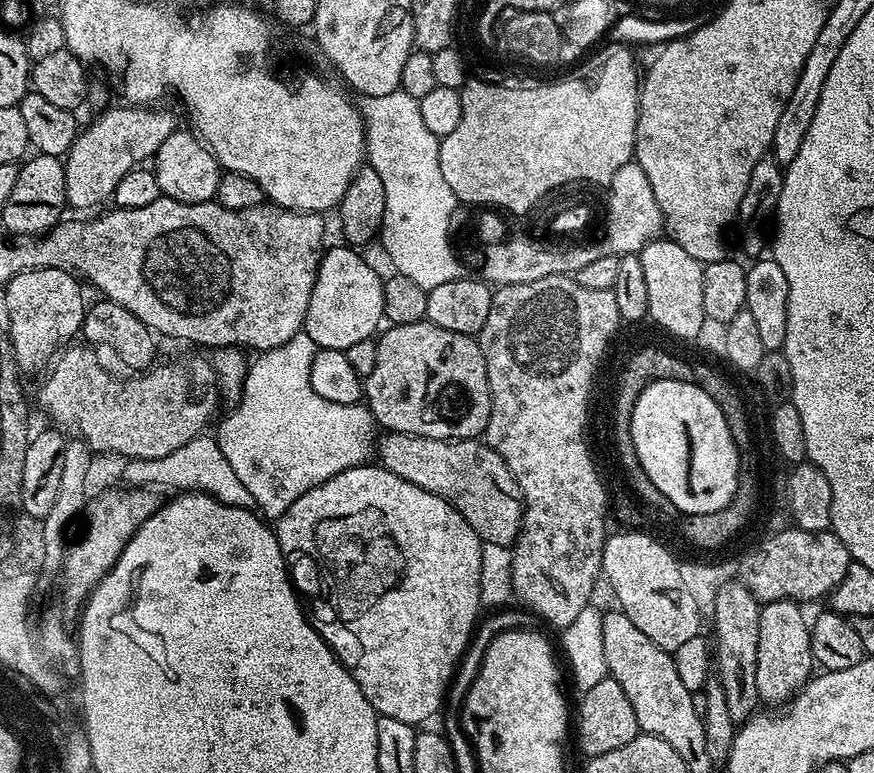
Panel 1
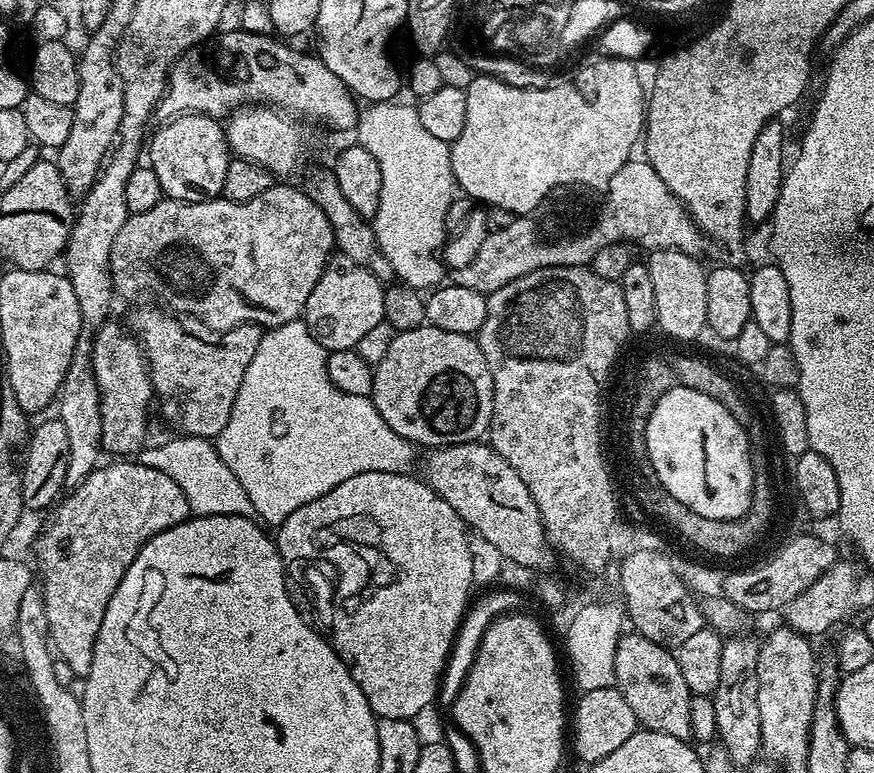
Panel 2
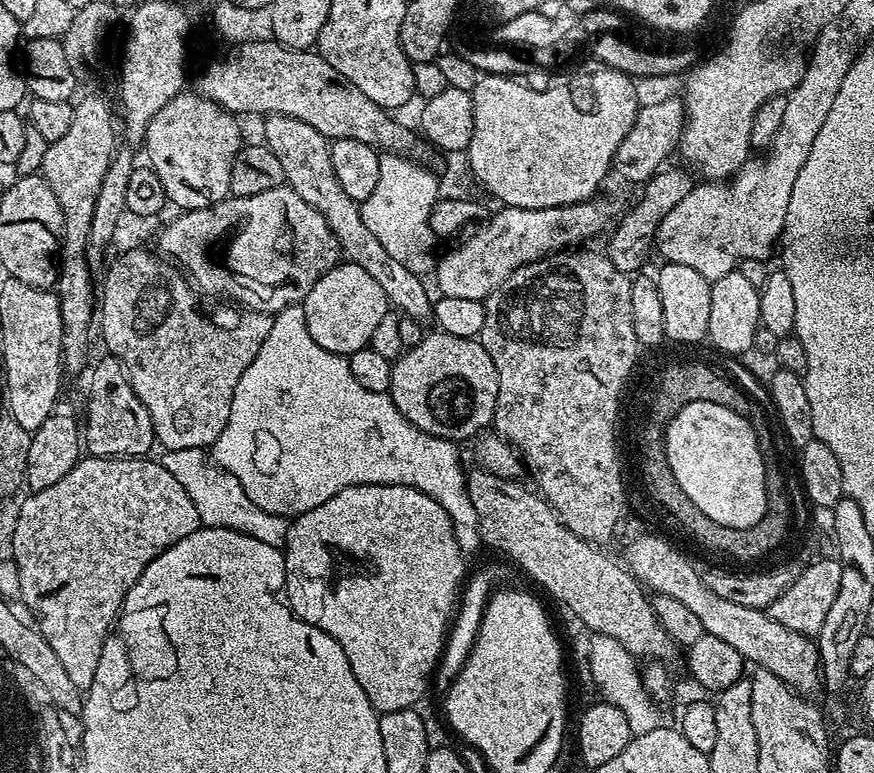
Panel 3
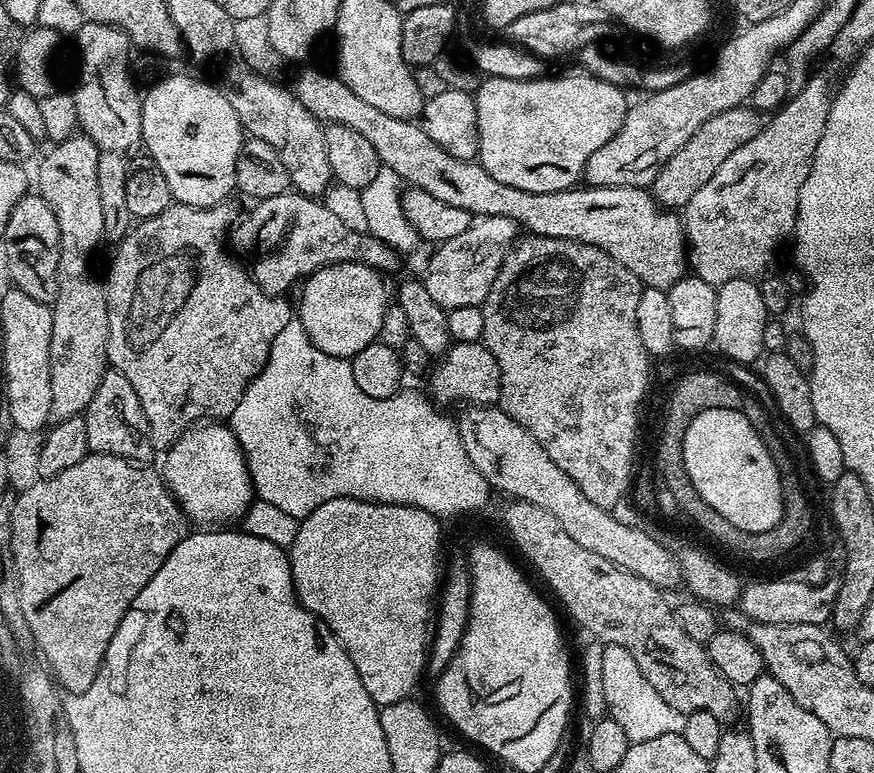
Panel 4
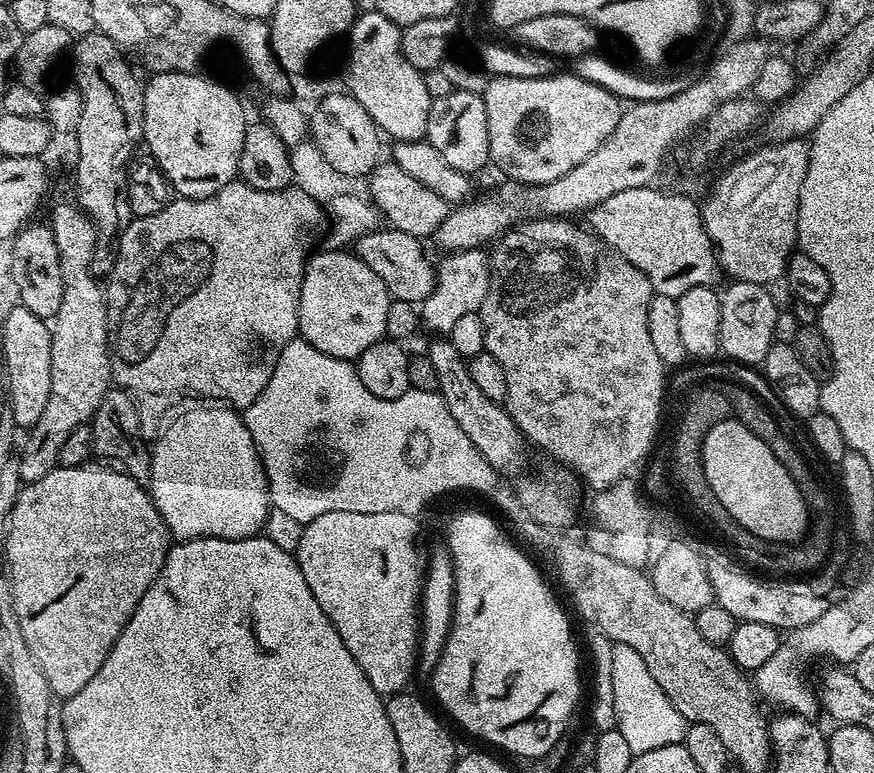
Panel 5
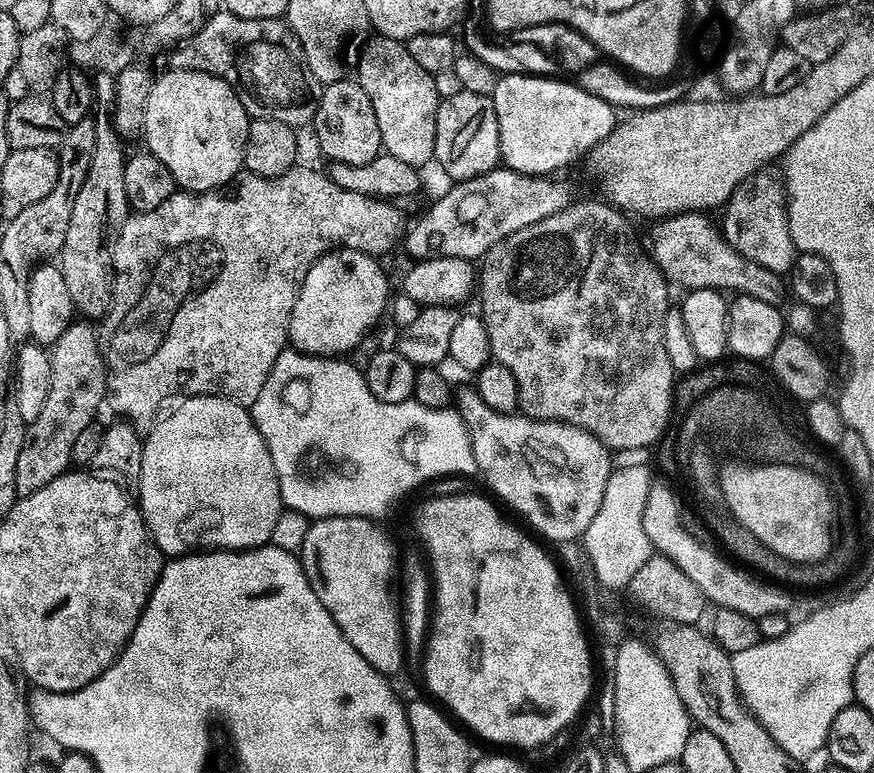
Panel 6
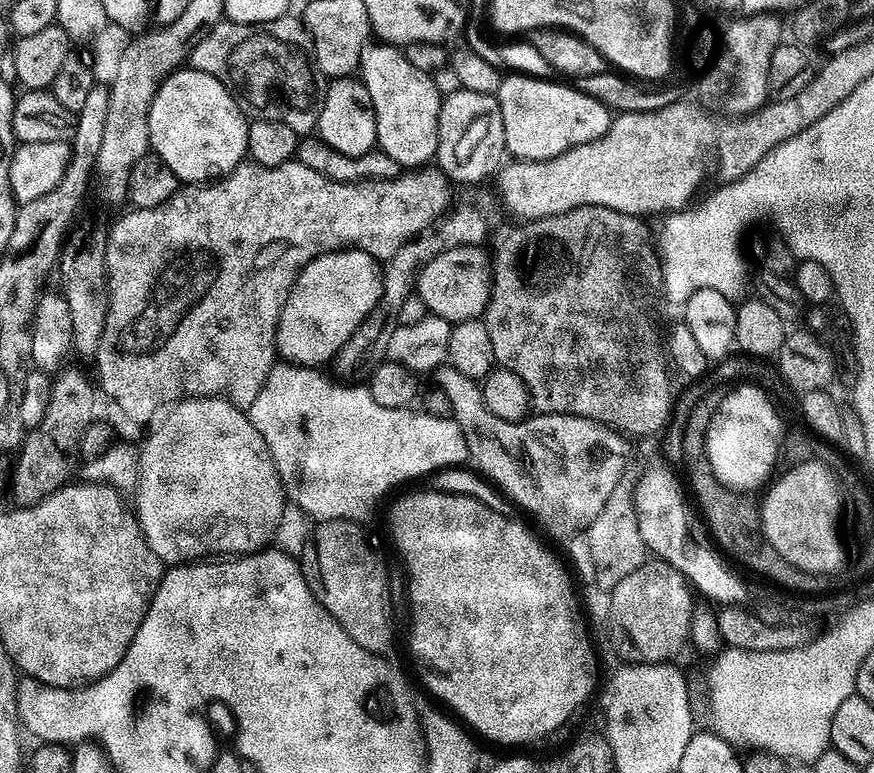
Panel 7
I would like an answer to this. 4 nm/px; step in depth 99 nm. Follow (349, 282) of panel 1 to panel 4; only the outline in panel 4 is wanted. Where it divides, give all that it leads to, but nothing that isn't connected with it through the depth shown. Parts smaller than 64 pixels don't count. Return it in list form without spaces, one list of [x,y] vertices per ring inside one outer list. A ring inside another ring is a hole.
[[[331,264],[319,268],[303,281],[304,293],[298,304],[298,318],[306,330],[308,340],[322,350],[322,354],[343,360],[354,357],[358,350],[377,343],[382,330],[382,314],[386,314],[390,296],[384,293],[381,273],[364,264]]]

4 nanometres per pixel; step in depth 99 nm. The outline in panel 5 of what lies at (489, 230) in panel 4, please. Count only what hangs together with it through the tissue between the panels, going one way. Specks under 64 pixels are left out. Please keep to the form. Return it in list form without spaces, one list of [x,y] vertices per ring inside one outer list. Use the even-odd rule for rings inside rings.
[[[471,248],[461,252],[449,252],[443,258],[445,260],[436,268],[434,290],[418,308],[423,327],[436,332],[432,334],[447,334],[454,330],[458,318],[463,318],[471,312],[479,312],[492,277],[490,256],[487,251]]]

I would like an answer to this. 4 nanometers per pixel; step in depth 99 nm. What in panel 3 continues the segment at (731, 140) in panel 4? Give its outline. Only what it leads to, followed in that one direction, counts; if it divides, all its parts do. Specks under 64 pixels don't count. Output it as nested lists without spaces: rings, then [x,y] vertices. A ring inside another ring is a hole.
[[[665,167],[643,185],[644,197],[621,218],[620,225],[612,233],[610,233],[611,231],[607,233],[609,236],[606,254],[610,258],[610,262],[614,262],[614,266],[618,266],[618,270],[636,274],[643,269],[640,267],[651,256],[654,256],[653,240],[656,228],[666,218],[666,214],[670,214],[670,210],[674,210],[674,206],[678,206],[678,202],[682,202],[686,198],[686,194],[692,192],[694,187],[693,173],[683,167],[680,167],[681,169],[672,167]]]

